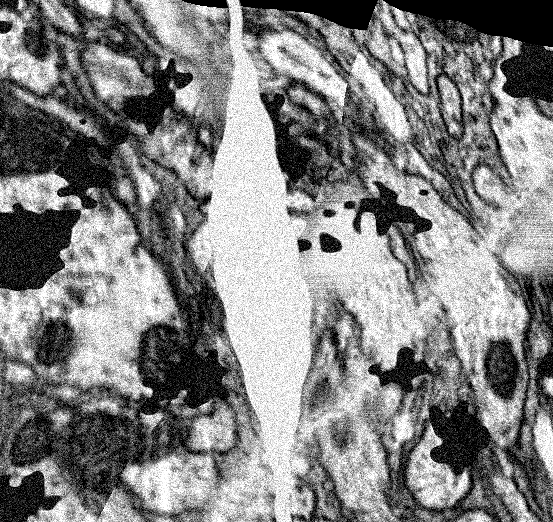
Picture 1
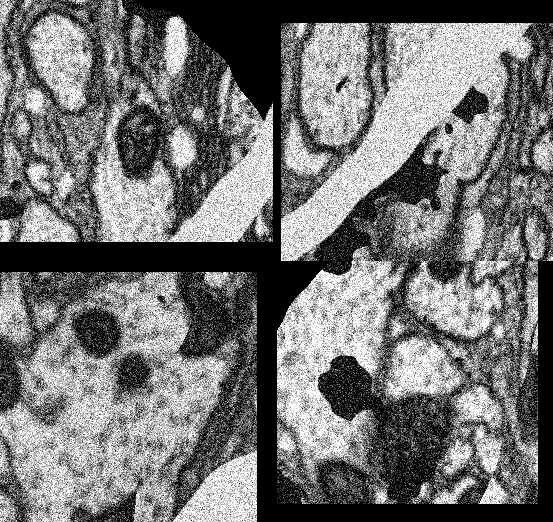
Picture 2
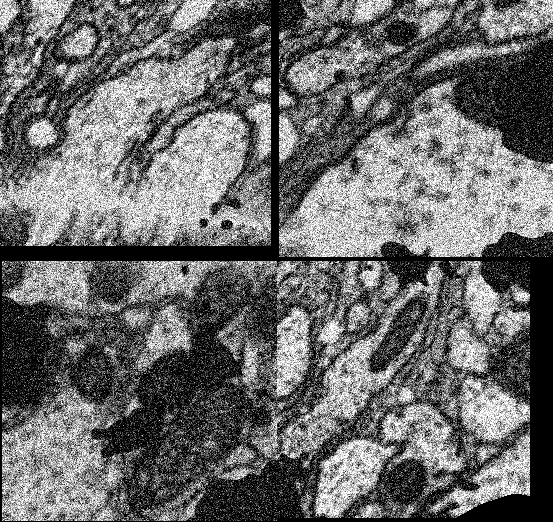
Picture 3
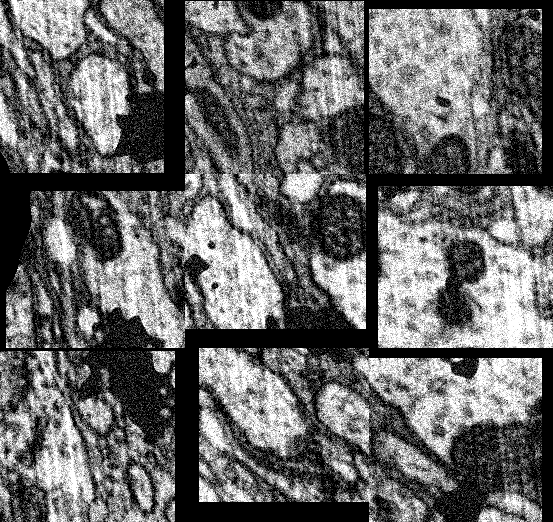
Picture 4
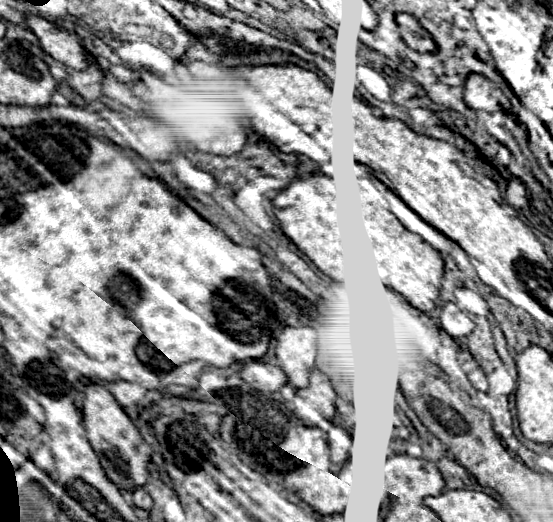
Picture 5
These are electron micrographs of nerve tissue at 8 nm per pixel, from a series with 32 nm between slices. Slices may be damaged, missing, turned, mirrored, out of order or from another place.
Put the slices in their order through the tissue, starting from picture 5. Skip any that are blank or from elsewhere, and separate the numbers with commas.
5, 4, 2, 3, 1

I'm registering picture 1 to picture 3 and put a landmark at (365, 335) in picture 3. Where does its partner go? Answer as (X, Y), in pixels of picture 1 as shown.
(370, 420)

